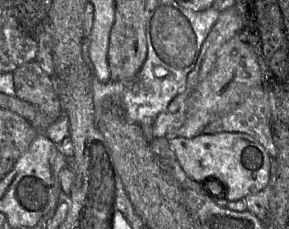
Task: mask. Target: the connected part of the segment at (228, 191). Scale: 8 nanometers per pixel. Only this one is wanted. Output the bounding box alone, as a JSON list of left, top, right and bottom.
[168,132,272,201]

